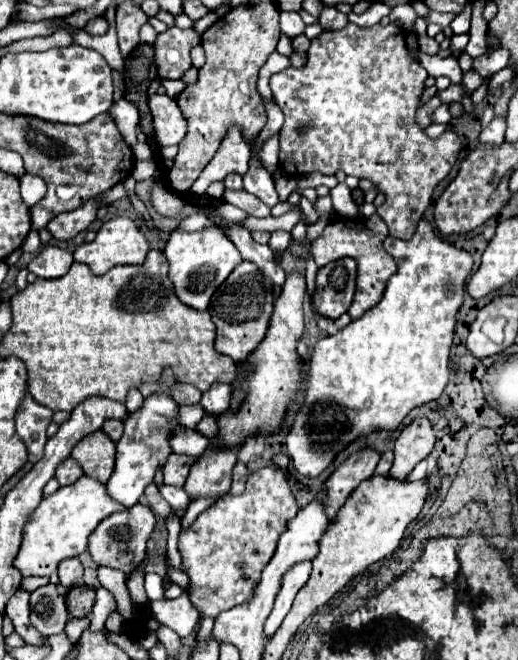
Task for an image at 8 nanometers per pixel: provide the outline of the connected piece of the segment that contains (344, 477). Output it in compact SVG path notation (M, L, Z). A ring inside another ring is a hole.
M361 448L359 452L351 454L327 480L327 498L325 508L327 516L333 520L337 510L345 504L347 496L355 490L355 486L369 476L375 474L375 466L381 458L381 452L375 448Z

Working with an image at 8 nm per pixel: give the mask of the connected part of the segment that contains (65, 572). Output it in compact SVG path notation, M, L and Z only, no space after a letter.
M67 558L59 564L59 586L69 590L77 584L81 584L81 578L83 578L83 566L79 562L79 558Z

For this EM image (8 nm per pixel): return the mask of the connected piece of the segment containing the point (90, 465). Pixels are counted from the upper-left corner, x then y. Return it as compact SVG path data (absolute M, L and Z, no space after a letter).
M99 430L97 434L87 434L81 442L77 442L77 446L71 450L71 456L83 466L87 476L107 482L113 472L115 444L103 430Z

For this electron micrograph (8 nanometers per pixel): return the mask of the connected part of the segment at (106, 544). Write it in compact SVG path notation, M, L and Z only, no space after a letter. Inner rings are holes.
M135 504L129 510L115 512L105 522L101 522L93 534L89 536L89 554L97 566L109 566L123 570L125 574L131 574L139 562L145 560L145 550L147 550L147 540L155 528L155 514L149 506Z

